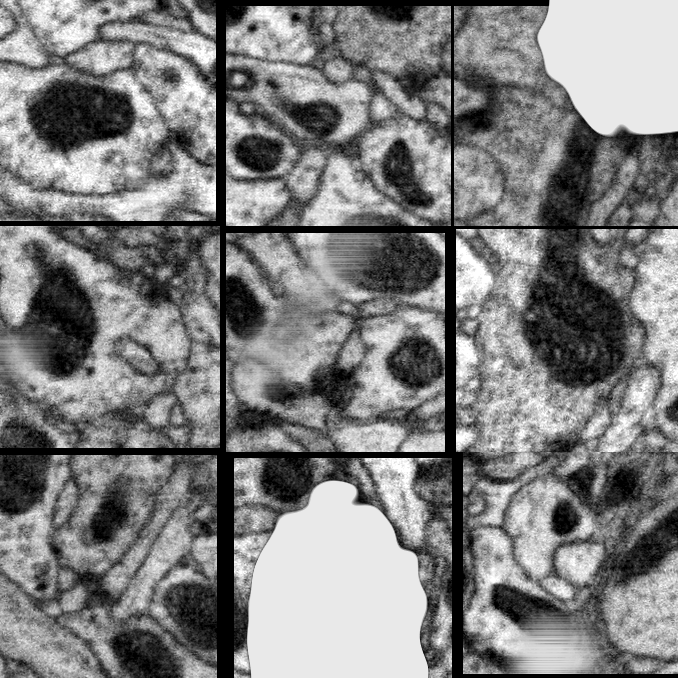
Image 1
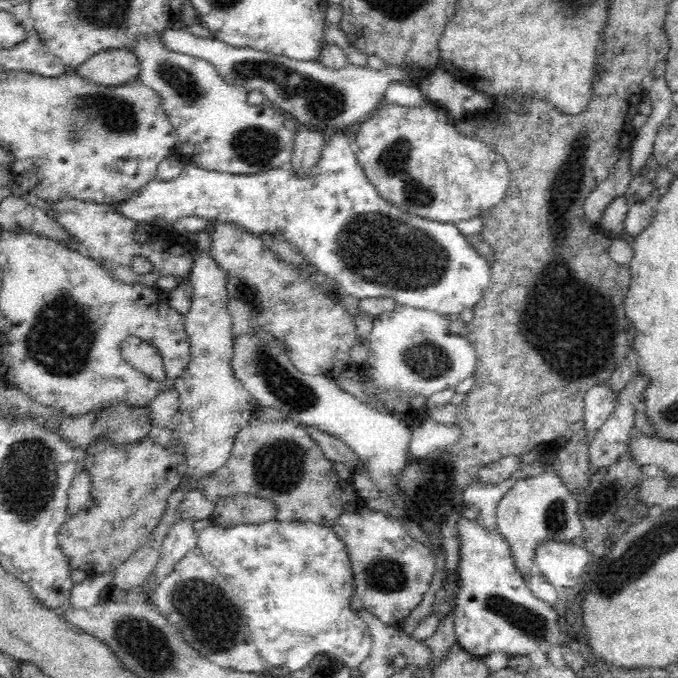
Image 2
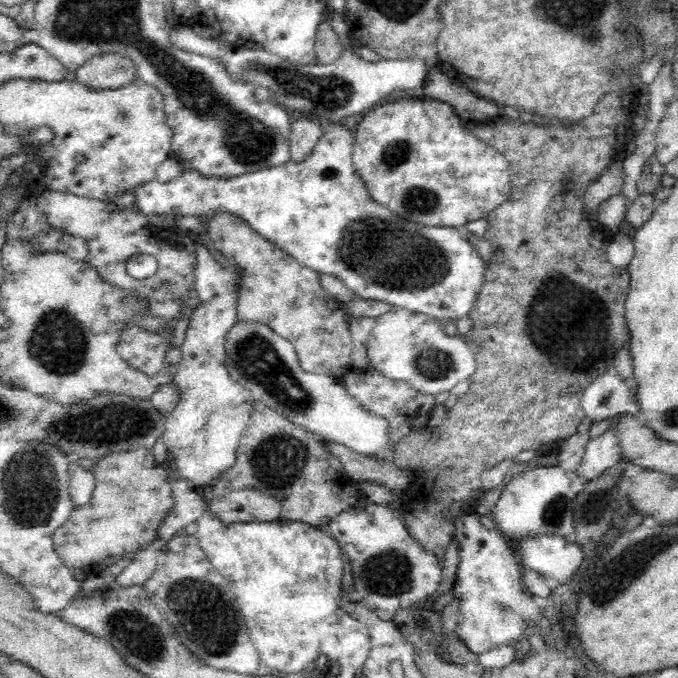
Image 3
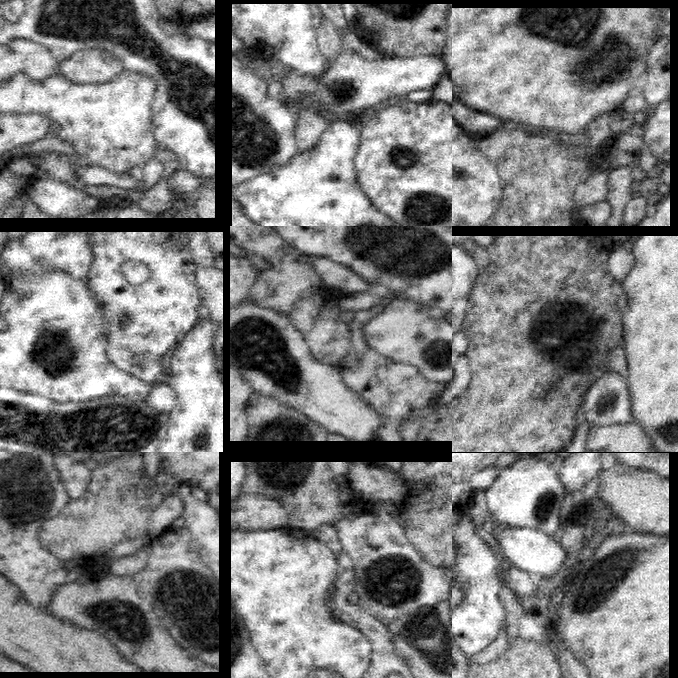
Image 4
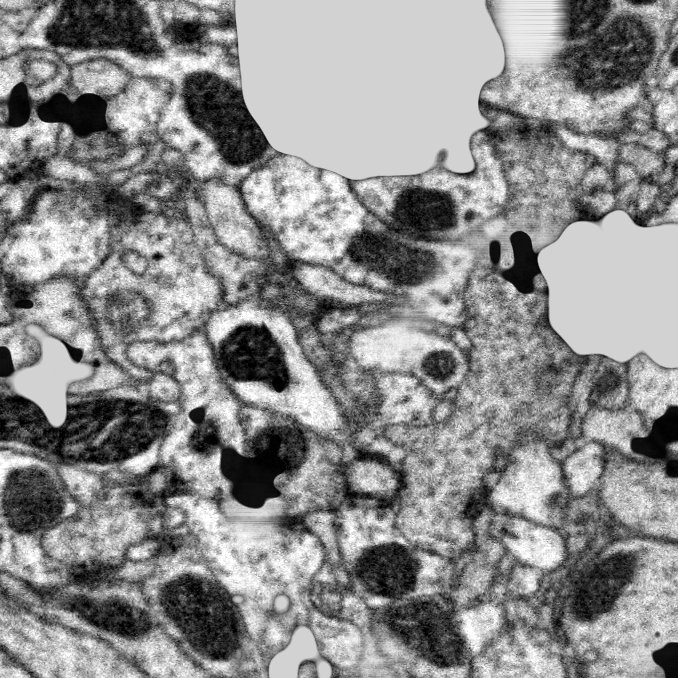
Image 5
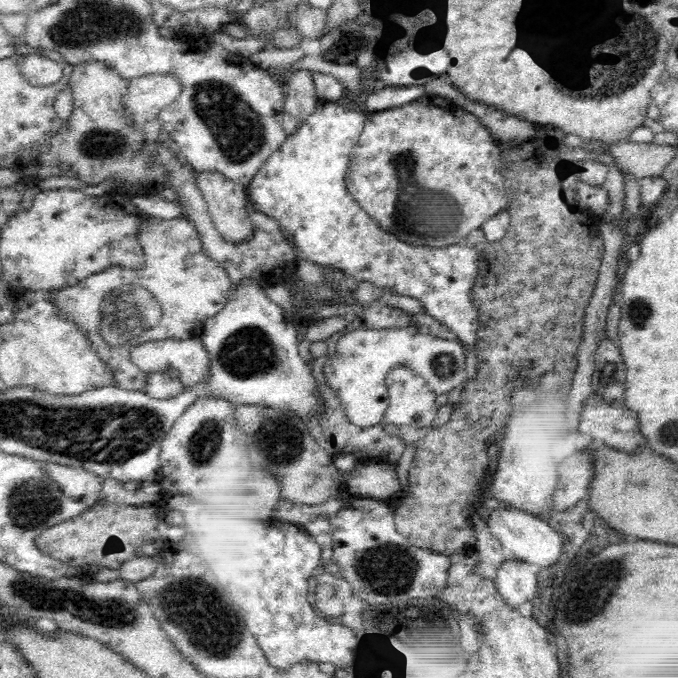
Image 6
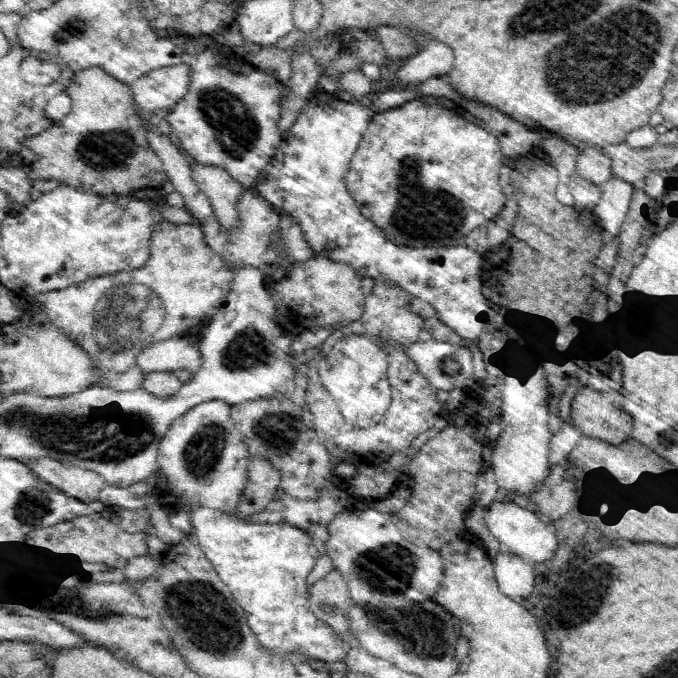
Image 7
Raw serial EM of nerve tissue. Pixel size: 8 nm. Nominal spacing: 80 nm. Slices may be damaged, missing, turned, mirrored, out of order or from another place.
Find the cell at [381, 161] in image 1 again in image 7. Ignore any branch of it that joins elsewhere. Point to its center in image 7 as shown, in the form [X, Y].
[430, 139]

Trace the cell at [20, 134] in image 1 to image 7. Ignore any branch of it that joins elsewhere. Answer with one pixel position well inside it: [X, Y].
[159, 90]

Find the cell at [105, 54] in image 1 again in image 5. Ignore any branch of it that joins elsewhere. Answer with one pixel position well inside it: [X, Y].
[95, 79]

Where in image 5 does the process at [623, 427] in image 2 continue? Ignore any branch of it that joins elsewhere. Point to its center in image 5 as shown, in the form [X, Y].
[582, 471]

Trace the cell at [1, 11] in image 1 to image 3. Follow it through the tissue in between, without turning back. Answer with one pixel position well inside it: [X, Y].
[124, 6]

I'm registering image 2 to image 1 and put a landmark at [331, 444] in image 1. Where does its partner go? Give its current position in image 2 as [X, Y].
[338, 437]

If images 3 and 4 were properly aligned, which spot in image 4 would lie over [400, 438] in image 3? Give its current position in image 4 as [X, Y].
[404, 427]

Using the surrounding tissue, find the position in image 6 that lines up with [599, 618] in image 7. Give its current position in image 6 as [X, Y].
[599, 618]

